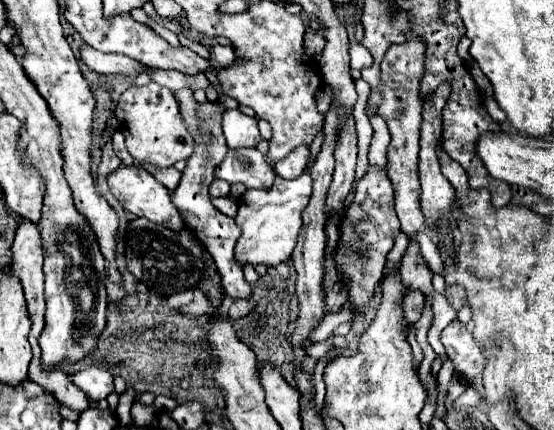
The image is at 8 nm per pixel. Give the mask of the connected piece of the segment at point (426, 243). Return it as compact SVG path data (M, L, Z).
M425 226L416 233L416 240L420 244L420 251L428 262L430 269L435 273L441 273L445 269L445 262L442 259L438 246L428 234Z

